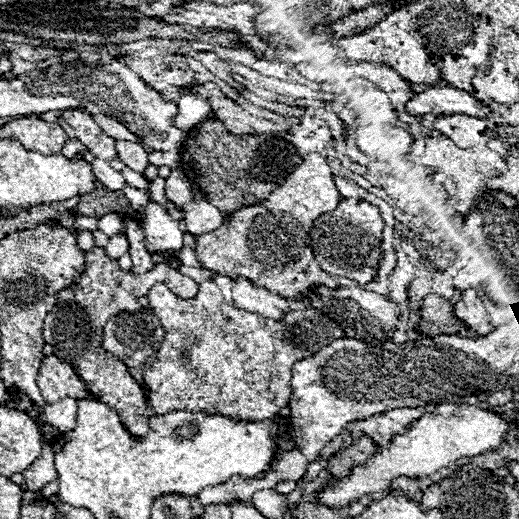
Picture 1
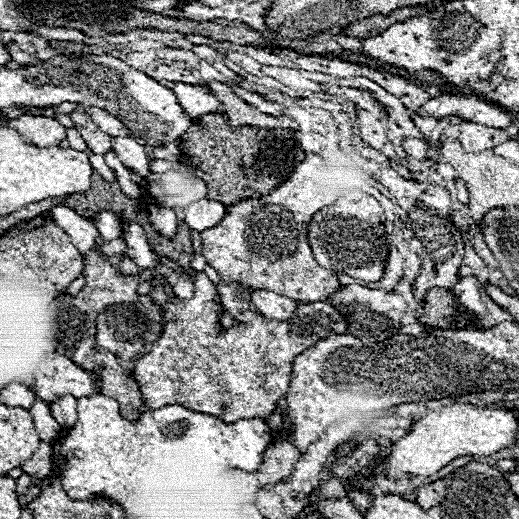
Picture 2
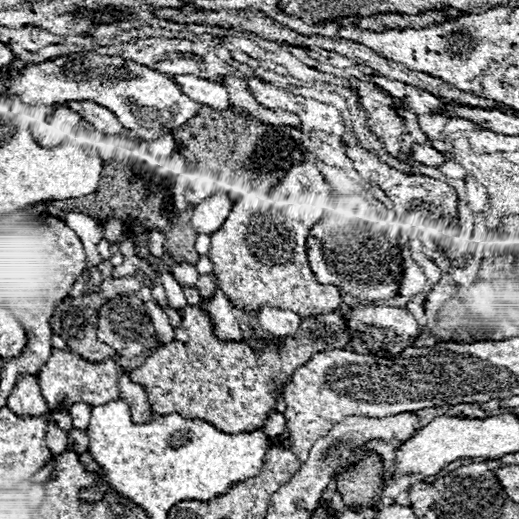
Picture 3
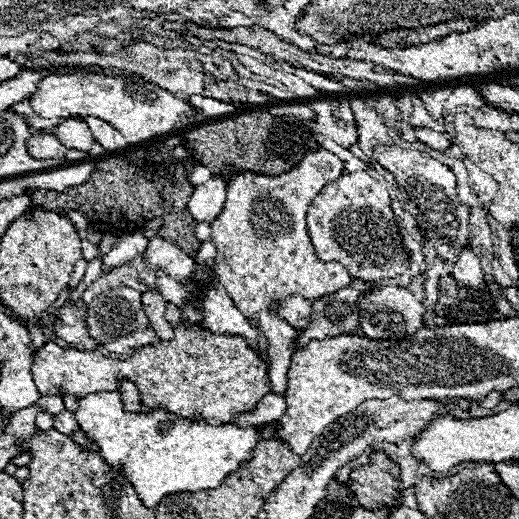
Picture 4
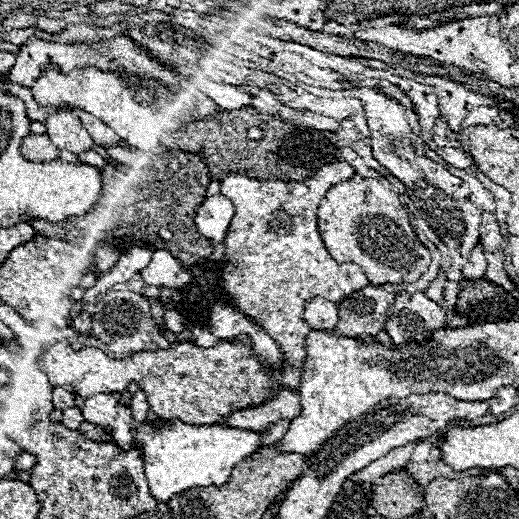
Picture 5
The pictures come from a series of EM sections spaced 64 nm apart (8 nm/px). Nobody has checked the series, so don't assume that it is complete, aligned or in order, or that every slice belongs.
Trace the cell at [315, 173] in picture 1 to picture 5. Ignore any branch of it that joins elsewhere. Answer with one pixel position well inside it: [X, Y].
[275, 261]

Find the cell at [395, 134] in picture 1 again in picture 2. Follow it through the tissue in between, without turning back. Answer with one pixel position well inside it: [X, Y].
[413, 147]

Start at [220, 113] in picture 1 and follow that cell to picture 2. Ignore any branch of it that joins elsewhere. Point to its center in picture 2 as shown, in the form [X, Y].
[237, 113]

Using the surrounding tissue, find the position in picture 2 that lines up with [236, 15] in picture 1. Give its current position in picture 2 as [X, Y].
[232, 10]

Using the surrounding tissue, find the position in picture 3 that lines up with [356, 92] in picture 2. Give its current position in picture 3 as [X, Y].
[352, 89]

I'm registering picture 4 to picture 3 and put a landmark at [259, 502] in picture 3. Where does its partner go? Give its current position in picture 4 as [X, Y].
[254, 491]

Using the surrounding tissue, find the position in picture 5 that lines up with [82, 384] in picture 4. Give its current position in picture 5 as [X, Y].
[91, 382]

